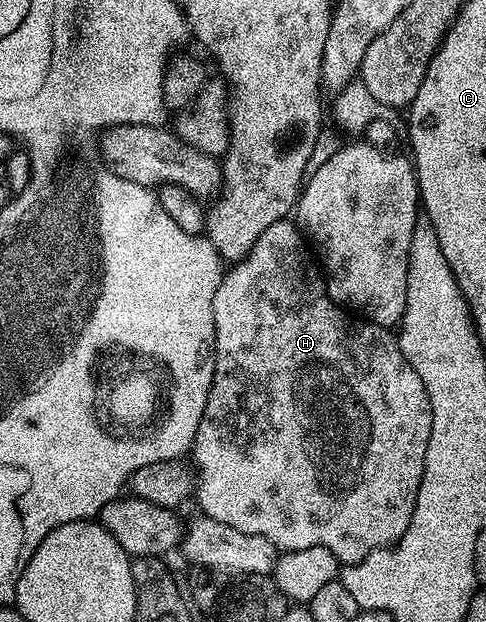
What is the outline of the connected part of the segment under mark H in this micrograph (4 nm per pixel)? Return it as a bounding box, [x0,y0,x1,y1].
[192,218,432,566]

